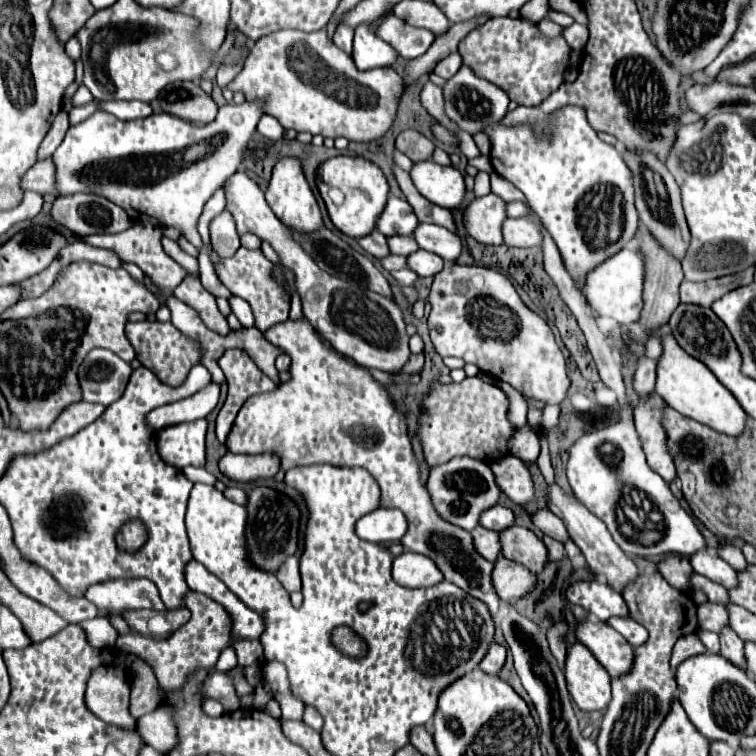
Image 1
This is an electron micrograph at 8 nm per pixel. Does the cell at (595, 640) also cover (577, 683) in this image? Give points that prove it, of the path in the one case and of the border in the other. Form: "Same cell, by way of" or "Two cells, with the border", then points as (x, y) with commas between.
Two cells, with the border (577, 641), (582, 642), (582, 644), (588, 647), (588, 650), (592, 652), (596, 660), (608, 671), (611, 679)

